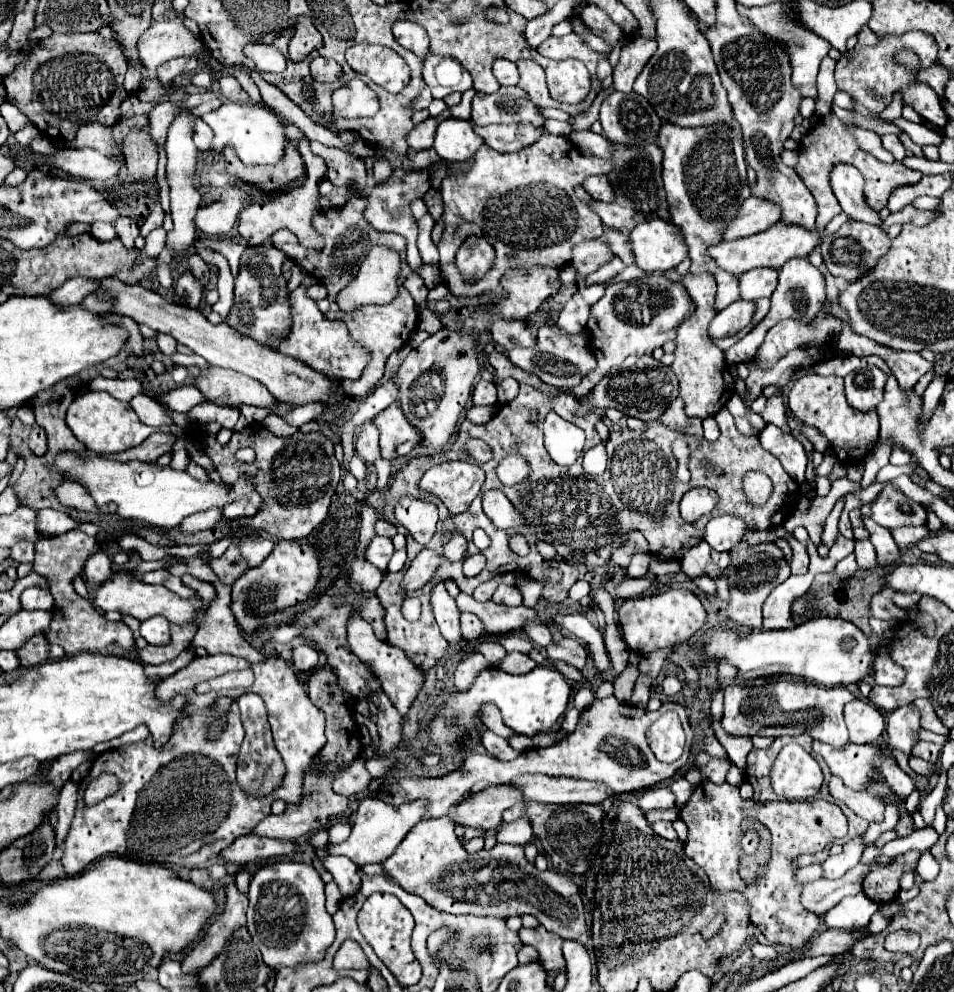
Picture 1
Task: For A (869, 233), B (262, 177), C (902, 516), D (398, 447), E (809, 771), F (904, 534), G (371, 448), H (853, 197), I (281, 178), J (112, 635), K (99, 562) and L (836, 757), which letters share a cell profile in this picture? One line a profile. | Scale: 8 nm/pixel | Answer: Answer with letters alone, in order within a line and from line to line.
A
B I
C
D
E
F
G
H
J
K
L

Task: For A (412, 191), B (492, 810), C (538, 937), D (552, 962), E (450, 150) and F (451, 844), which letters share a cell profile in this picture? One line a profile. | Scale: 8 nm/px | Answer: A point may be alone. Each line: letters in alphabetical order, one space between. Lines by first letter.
A
B
C D
E
F

